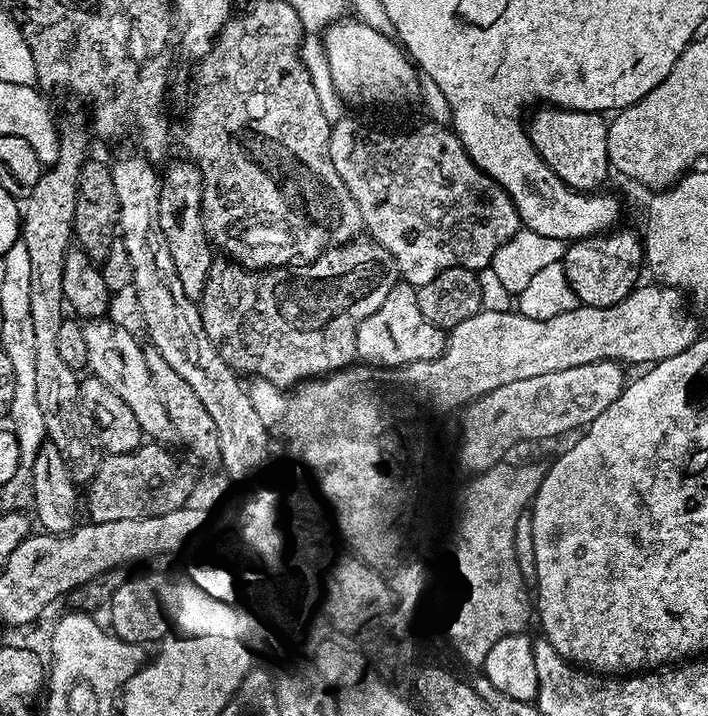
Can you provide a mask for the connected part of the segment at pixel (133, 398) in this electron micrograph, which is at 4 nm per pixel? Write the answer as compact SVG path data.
M97 318L83 325L86 338L86 354L88 355L87 371L98 377L138 418L138 426L144 431L145 437L156 442L168 442L174 433L170 414L166 414L166 406L162 406L162 398L158 398L158 390L150 378L150 370L146 370L144 348L120 324L115 324L109 318Z

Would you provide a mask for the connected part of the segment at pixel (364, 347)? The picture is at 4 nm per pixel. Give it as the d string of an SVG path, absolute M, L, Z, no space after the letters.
M403 282L394 286L390 294L386 294L386 302L362 322L356 331L356 355L368 364L377 364L380 368L399 370L406 364L419 360L438 358L448 345L448 332L434 326L418 308L416 289Z

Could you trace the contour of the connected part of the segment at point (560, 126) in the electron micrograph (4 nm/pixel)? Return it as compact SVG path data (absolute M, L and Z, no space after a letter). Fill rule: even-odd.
M544 106L532 116L527 125L528 136L538 154L575 192L592 194L610 173L608 162L609 121L599 112L579 112L573 108Z

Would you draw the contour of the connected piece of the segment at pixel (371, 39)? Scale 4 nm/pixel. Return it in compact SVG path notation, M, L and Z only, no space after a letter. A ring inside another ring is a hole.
M337 18L327 25L328 28L324 32L322 37L322 43L324 46L324 53L326 54L326 62L330 64L330 78L334 78L334 90L338 90L338 94L343 98L345 105L352 106L357 104L358 107L364 108L367 104L404 104L407 100L412 100L421 95L422 92L422 80L418 75L418 68L415 63L406 55L403 47L392 36L384 36L378 30L374 30L370 26L363 24L358 18L351 18L352 20L344 20L345 18Z

